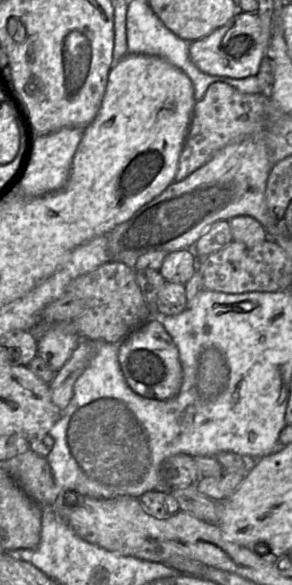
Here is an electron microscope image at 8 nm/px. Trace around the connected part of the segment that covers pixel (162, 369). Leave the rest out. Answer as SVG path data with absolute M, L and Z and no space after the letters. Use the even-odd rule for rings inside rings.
M150 319L119 344L118 362L127 385L141 397L169 400L181 389L183 369L178 347L163 325L154 319Z

